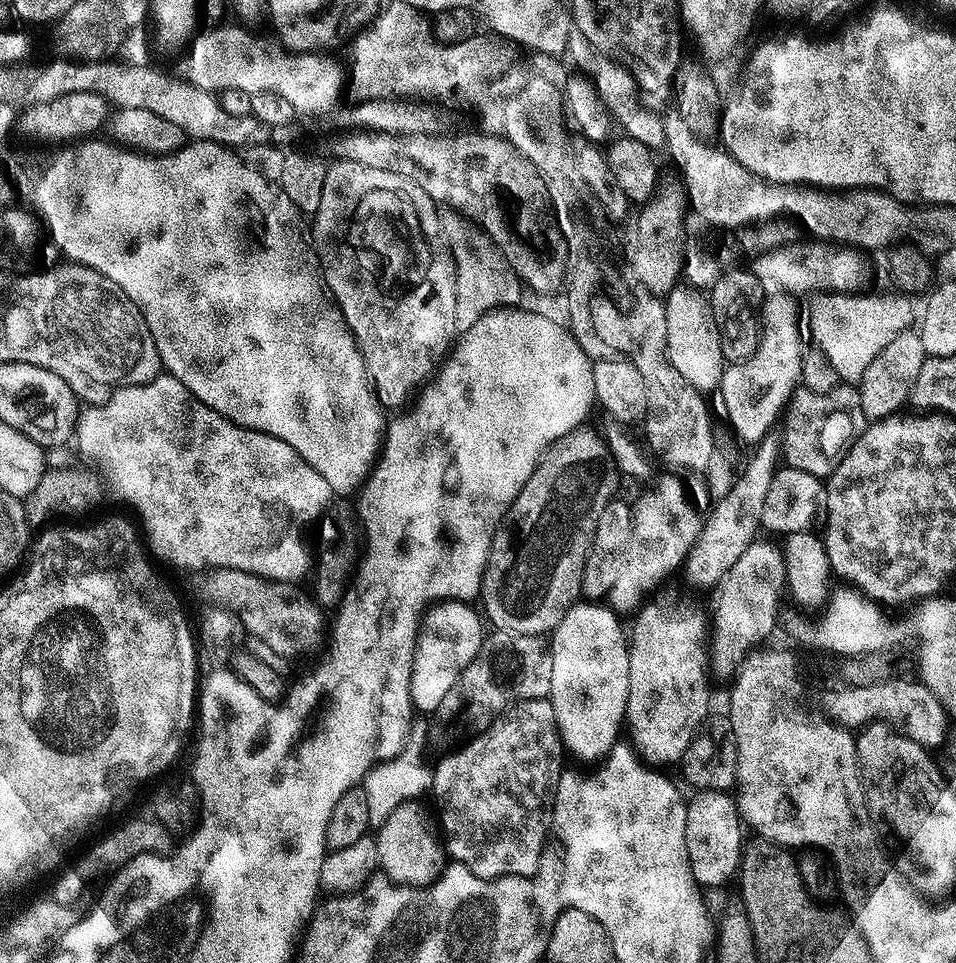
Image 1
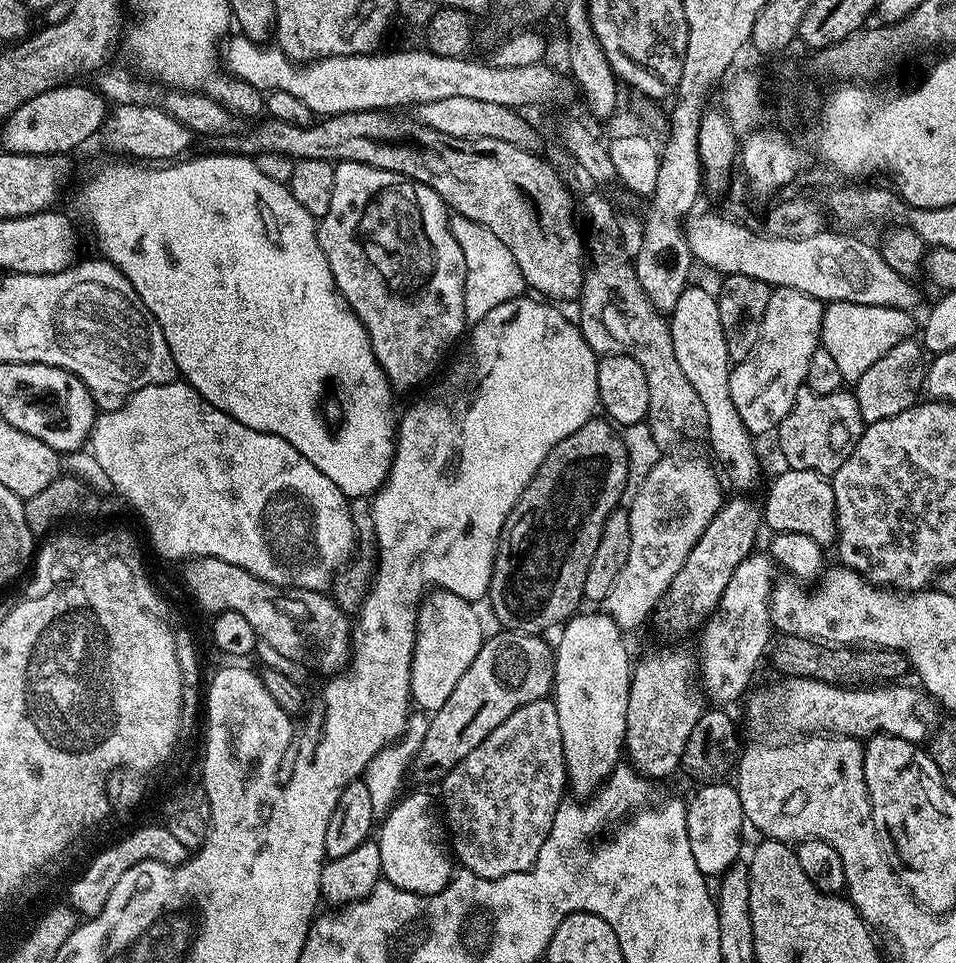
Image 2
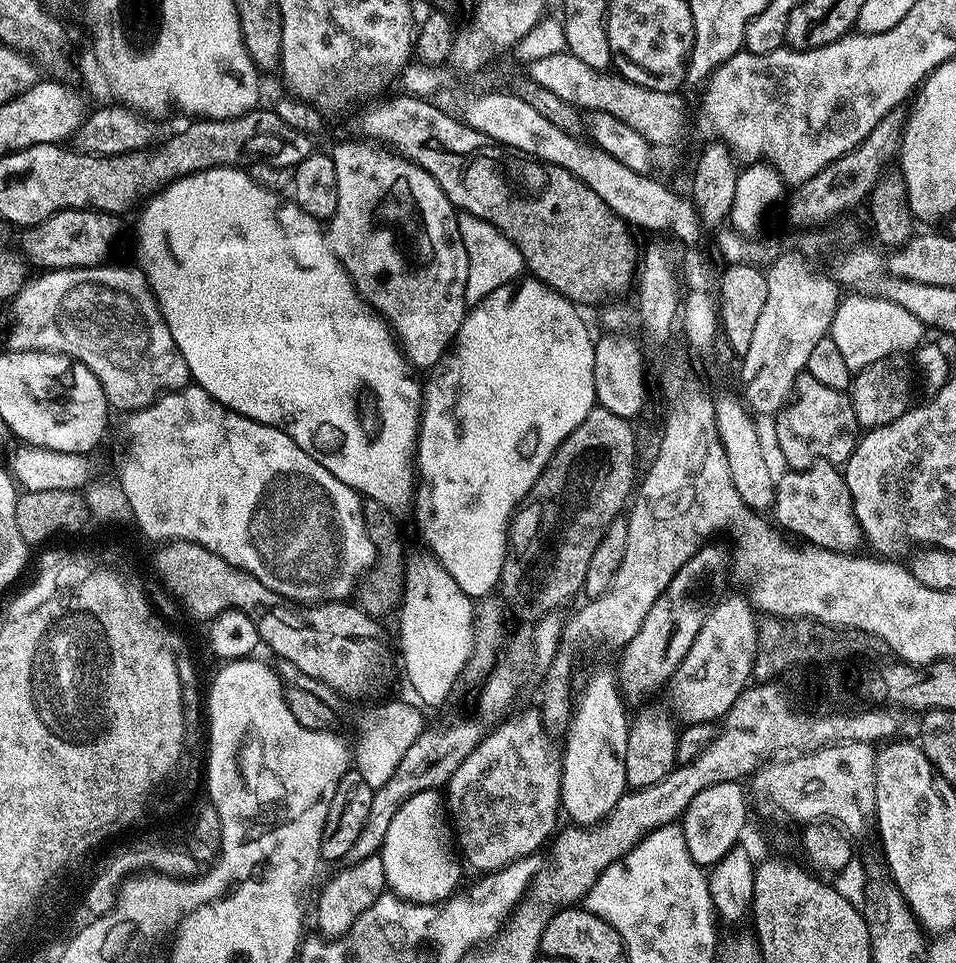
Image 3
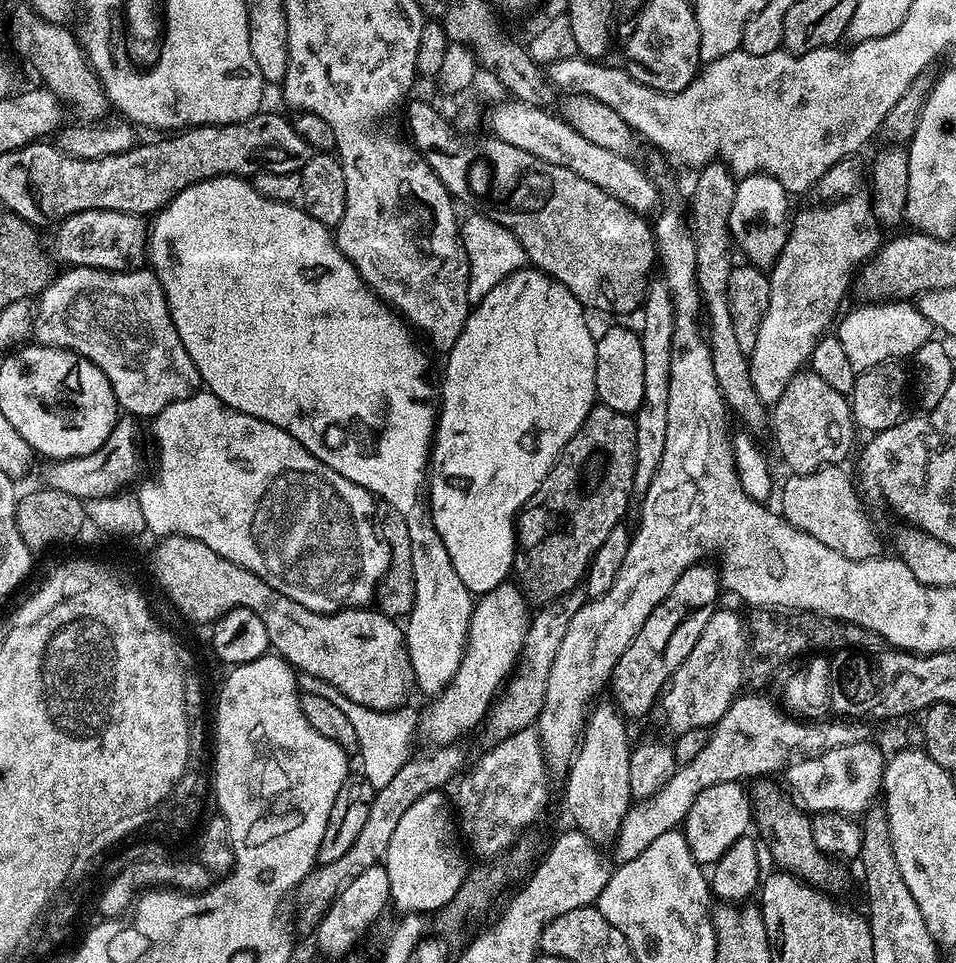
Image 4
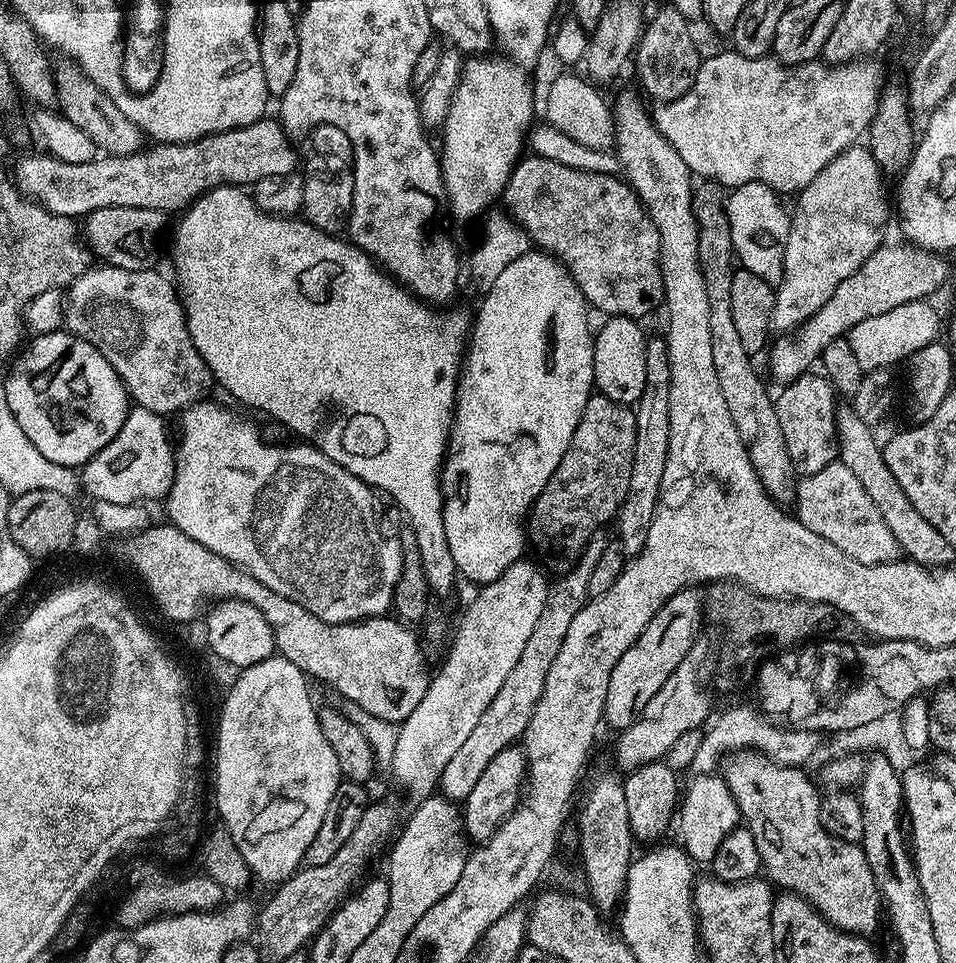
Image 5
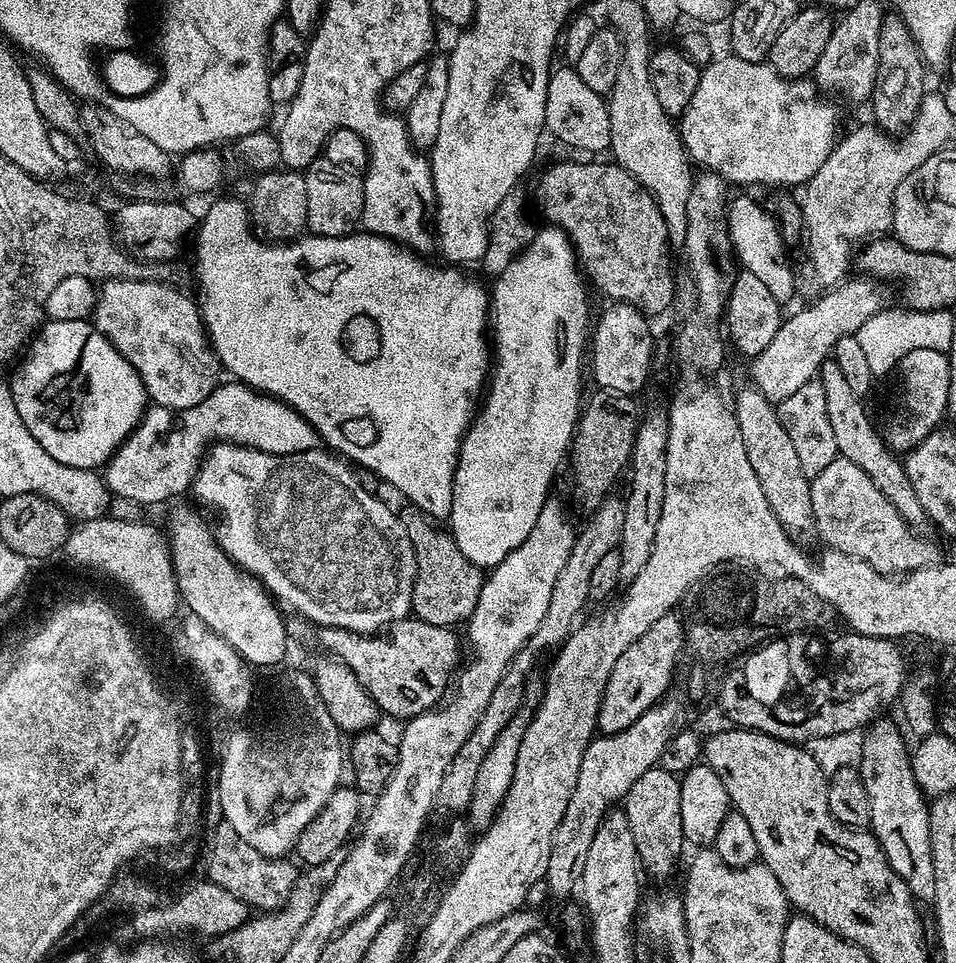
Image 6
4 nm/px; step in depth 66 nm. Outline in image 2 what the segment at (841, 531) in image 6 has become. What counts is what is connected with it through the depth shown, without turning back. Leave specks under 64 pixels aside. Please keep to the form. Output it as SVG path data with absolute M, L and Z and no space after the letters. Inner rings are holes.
M788 468L768 488L768 497L762 500L762 520L773 533L797 532L809 535L823 546L836 539L836 507L832 481L819 472Z

